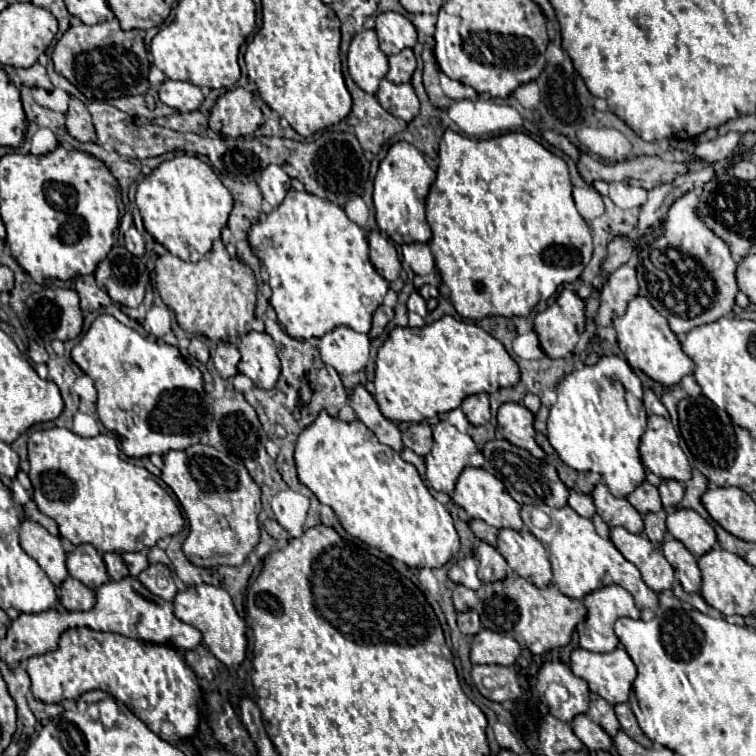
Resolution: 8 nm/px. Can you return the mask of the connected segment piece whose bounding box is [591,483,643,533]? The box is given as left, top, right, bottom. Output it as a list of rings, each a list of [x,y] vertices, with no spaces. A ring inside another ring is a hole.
[[[597,483],[591,491],[591,497],[595,501],[597,513],[603,517],[603,521],[609,527],[625,527],[629,533],[641,533],[643,531],[643,517],[639,515],[633,505],[625,497],[613,497],[605,483]]]

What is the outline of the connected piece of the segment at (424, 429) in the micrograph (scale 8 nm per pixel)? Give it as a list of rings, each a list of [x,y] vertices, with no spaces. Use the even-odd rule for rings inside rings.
[[[413,423],[403,431],[403,445],[413,449],[417,455],[427,455],[433,447],[431,427],[427,423]]]

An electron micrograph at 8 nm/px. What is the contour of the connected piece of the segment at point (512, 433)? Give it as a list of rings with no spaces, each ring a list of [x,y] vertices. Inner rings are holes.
[[[505,403],[497,413],[497,431],[513,445],[527,449],[533,457],[545,459],[543,449],[535,443],[533,413],[521,403]]]

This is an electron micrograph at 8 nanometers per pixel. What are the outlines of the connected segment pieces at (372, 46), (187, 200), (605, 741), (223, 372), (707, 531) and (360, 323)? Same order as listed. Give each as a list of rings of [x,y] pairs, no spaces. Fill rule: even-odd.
[[[365,29],[353,37],[347,53],[347,65],[349,75],[365,93],[375,93],[379,89],[379,83],[389,67],[387,55],[379,49],[373,29]]]
[[[179,155],[171,161],[161,163],[151,175],[147,175],[137,187],[137,207],[143,217],[145,229],[173,255],[183,261],[199,261],[211,249],[211,243],[219,239],[221,229],[227,225],[227,217],[233,209],[233,197],[213,169],[197,159],[195,155]]]
[[[577,715],[571,721],[571,727],[577,733],[577,737],[585,743],[585,747],[589,751],[599,751],[599,749],[609,751],[613,747],[613,739],[603,731],[603,727],[599,727],[597,723],[593,723],[585,715]]]
[[[219,343],[215,351],[215,369],[219,371],[221,377],[233,377],[237,375],[237,363],[239,363],[239,351],[231,343]]]
[[[677,509],[667,515],[667,531],[681,541],[693,555],[701,557],[717,543],[713,527],[693,509]]]
[[[289,189],[285,201],[275,207],[271,213],[263,215],[247,233],[249,245],[255,257],[263,263],[269,273],[271,287],[271,307],[277,313],[277,321],[281,327],[297,339],[313,339],[323,337],[331,329],[345,325],[357,333],[369,333],[371,315],[383,303],[385,293],[389,291],[389,283],[375,271],[369,259],[369,243],[367,231],[355,225],[343,211],[343,207],[325,201],[307,191]]]

